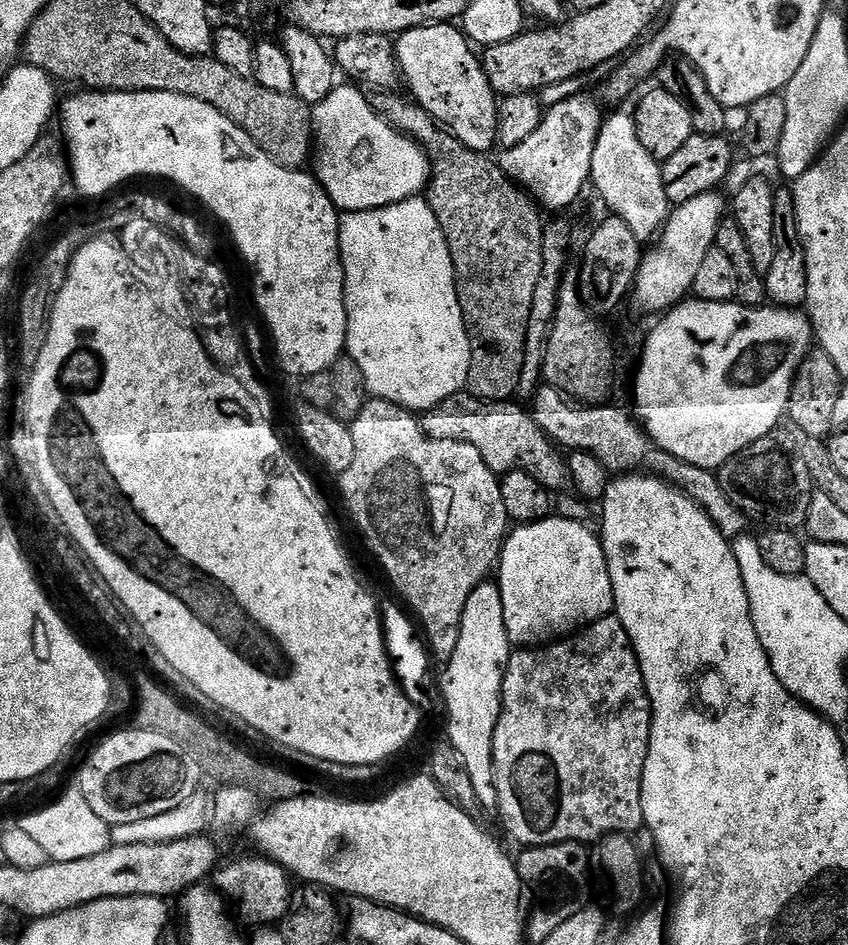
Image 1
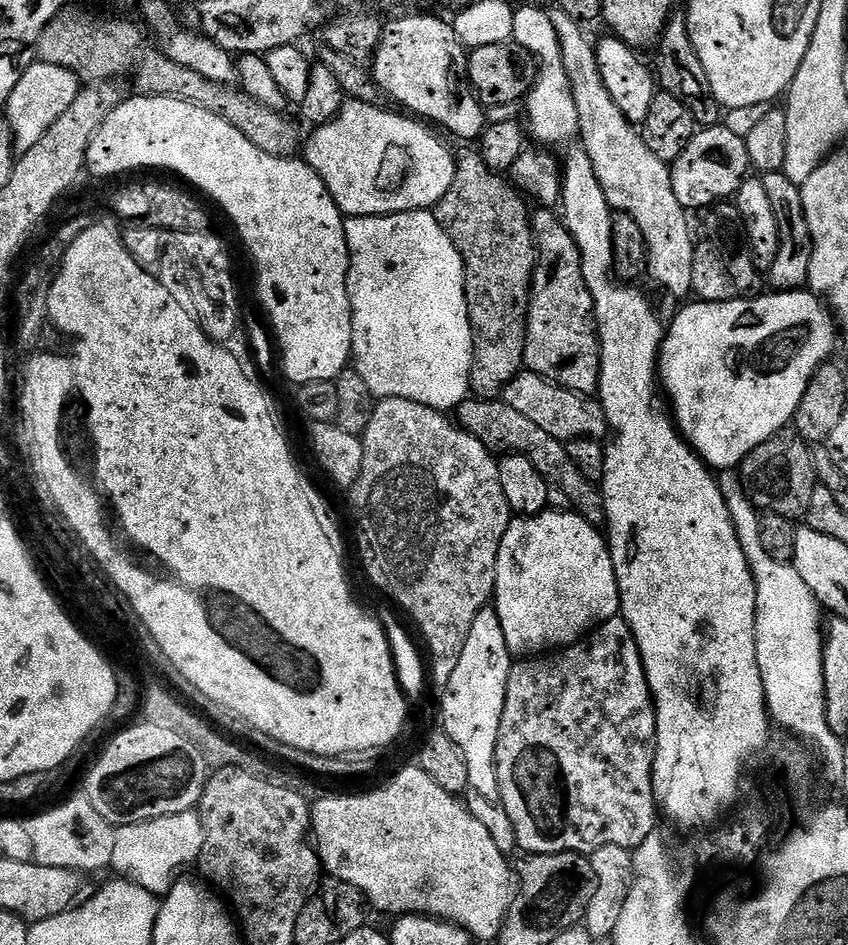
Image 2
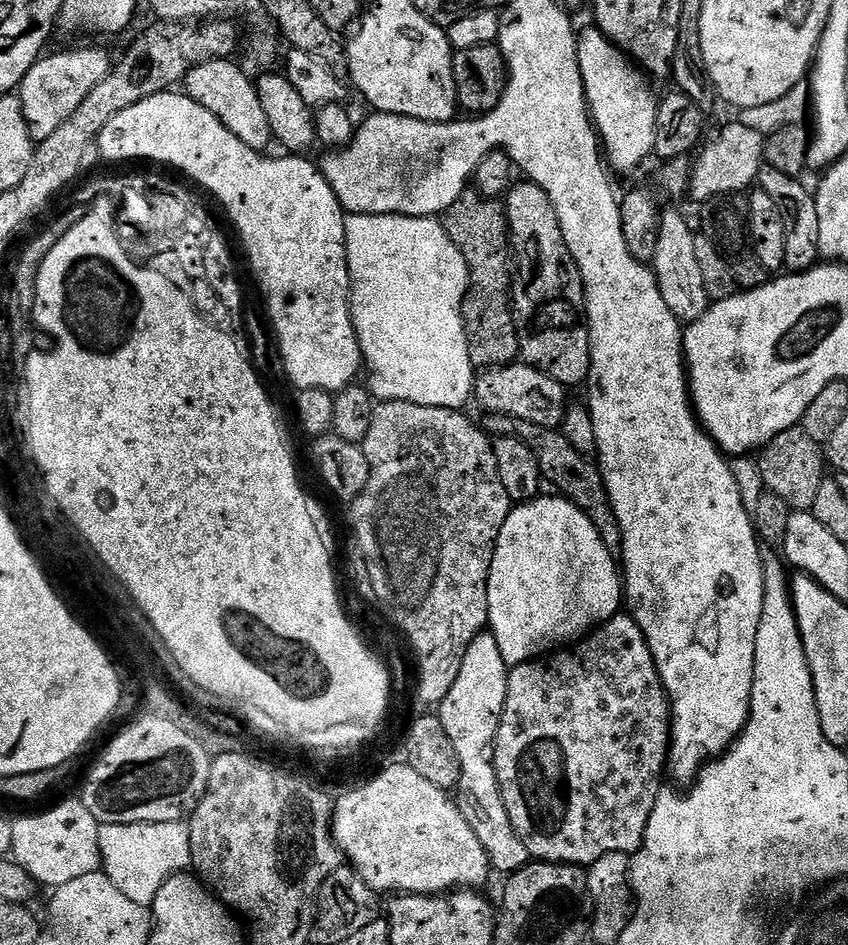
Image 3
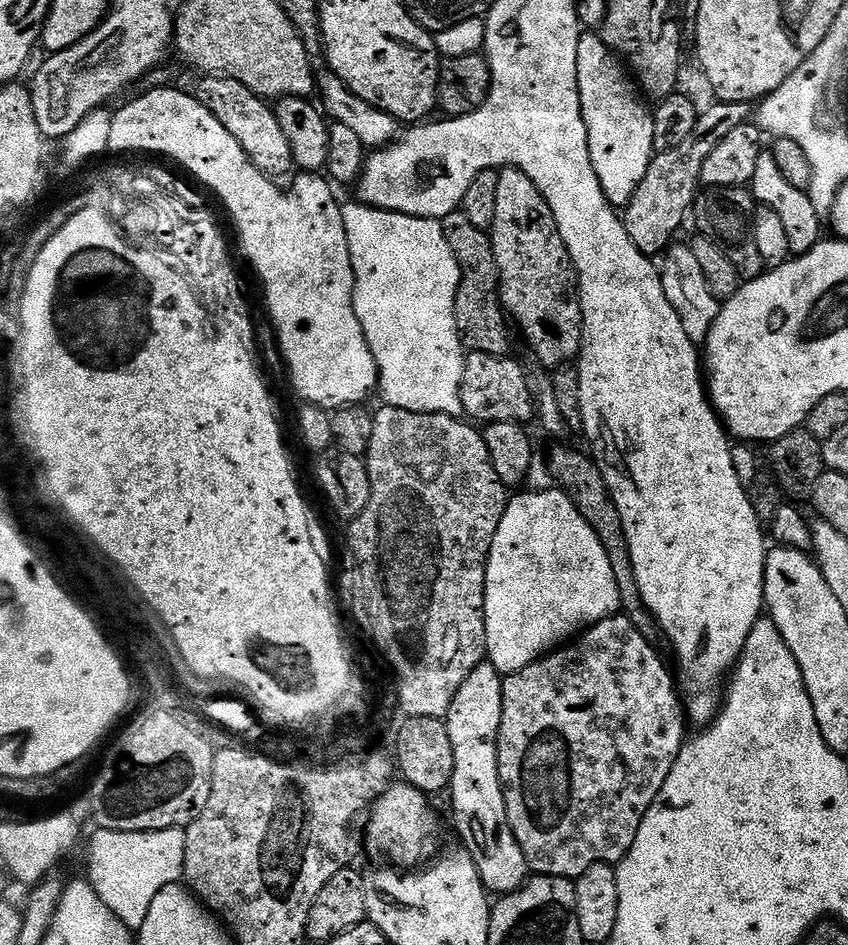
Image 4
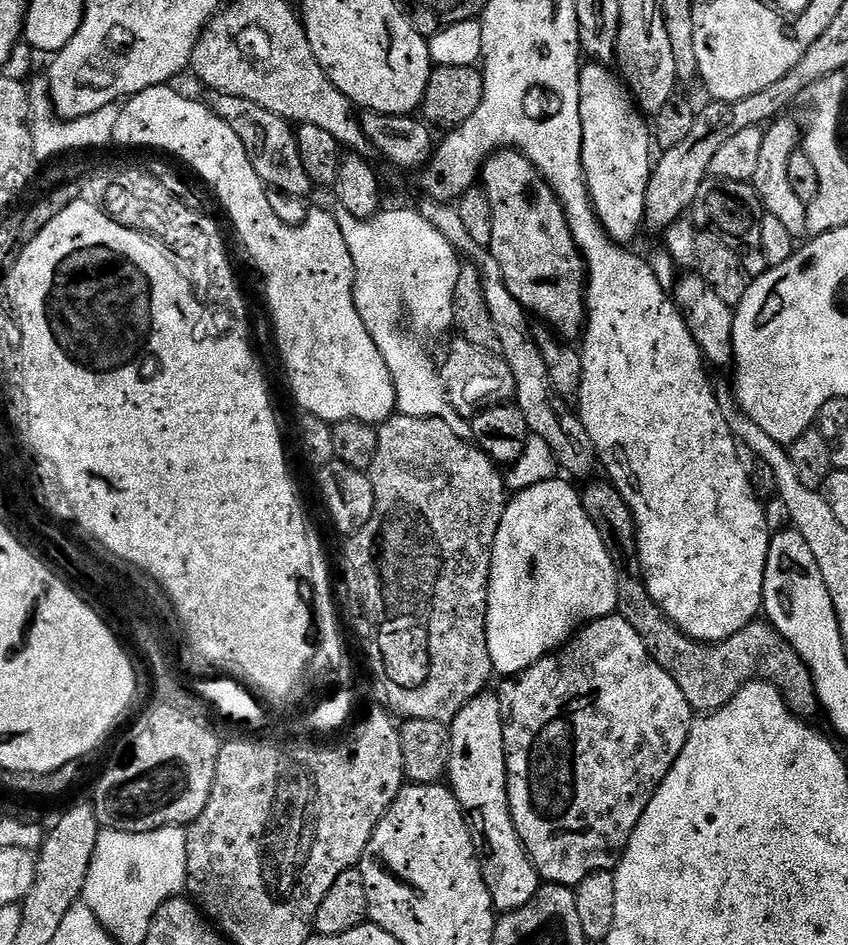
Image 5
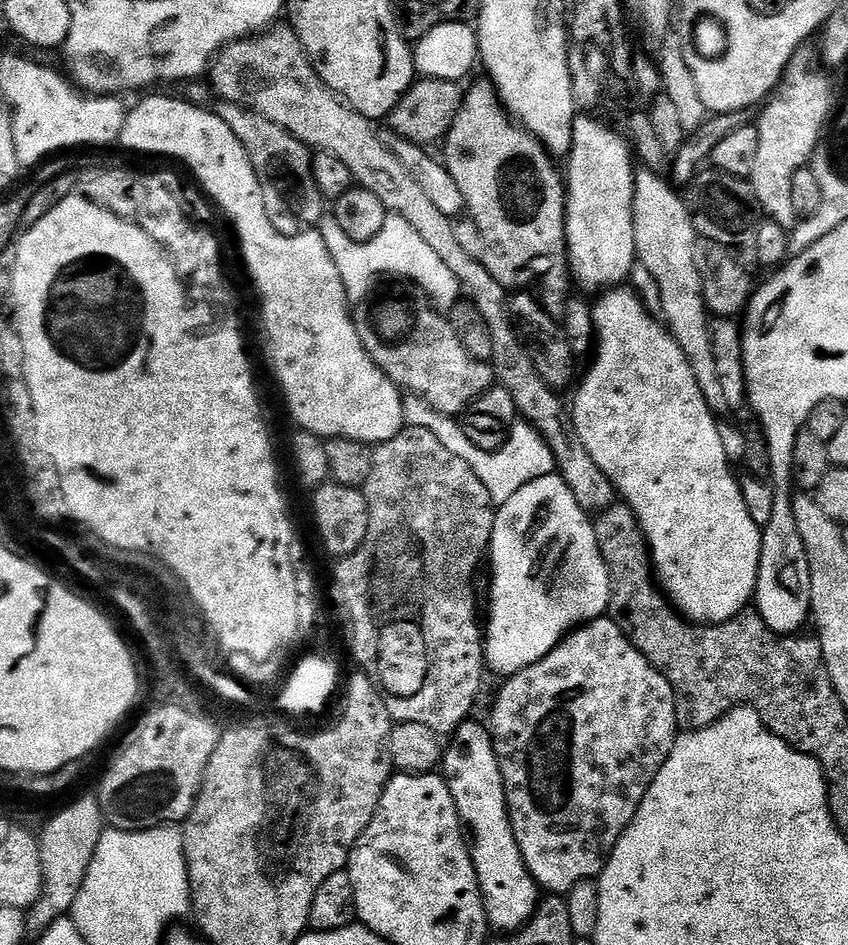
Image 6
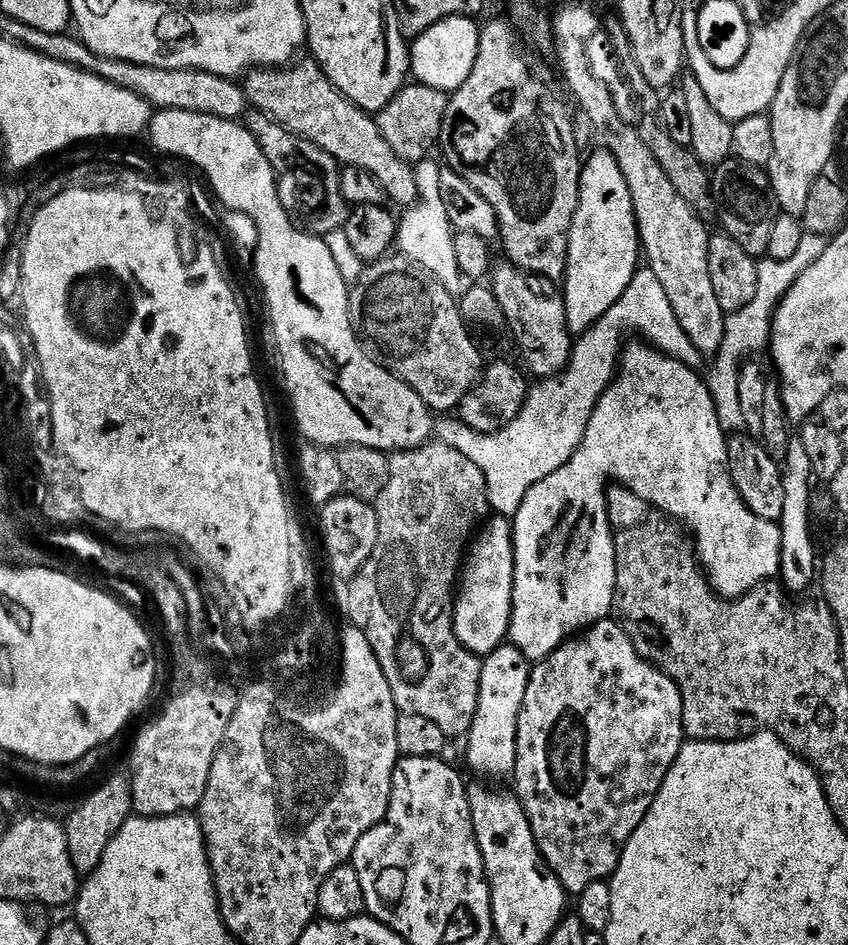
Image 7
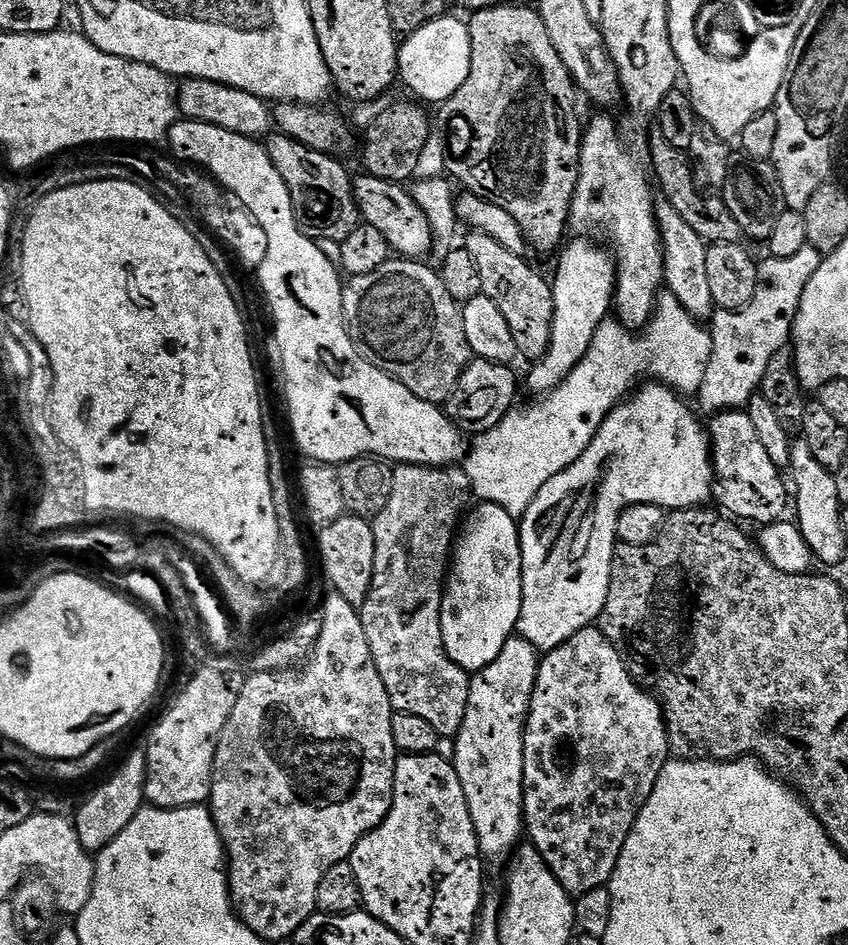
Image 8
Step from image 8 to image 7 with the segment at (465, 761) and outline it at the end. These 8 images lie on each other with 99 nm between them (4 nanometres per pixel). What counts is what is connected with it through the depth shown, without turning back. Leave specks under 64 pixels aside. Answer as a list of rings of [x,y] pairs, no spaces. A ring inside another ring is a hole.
[[[514,647],[495,648],[483,657],[482,682],[478,694],[478,710],[472,719],[472,729],[466,737],[468,764],[477,772],[477,777],[508,776],[516,770],[516,735],[518,718],[526,698],[530,662]]]

